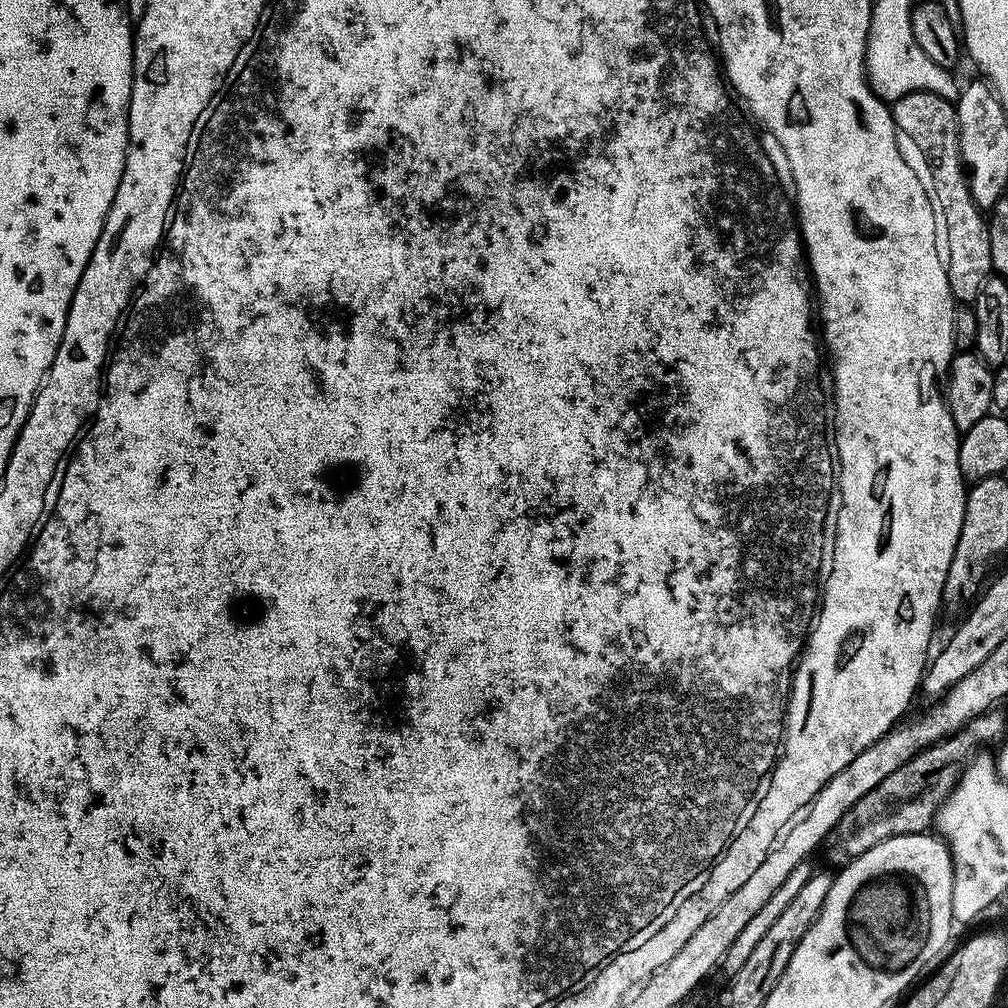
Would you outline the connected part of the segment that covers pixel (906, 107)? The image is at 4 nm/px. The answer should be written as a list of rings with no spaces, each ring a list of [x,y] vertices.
[[[911,92],[898,98],[891,105],[892,126],[900,155],[914,170],[916,183],[924,188],[926,199],[932,204],[932,223],[944,235],[942,243],[942,260],[948,269],[948,281],[952,287],[952,295],[960,302],[975,302],[982,286],[993,275],[990,262],[990,238],[986,216],[977,208],[968,189],[968,181],[964,175],[964,164],[960,160],[960,124],[956,120],[953,101],[929,92]]]

